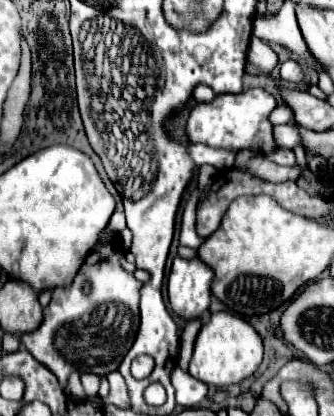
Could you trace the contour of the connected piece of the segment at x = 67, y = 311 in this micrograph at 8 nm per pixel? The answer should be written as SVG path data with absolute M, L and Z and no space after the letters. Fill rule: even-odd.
M97 243L77 273L69 289L53 289L51 303L43 311L43 323L37 331L25 333L21 345L39 363L49 367L65 387L71 371L107 375L119 367L121 357L133 345L139 329L139 289L141 281L121 267L125 251L117 245ZM117 341L117 349L113 347ZM95 345L99 357L95 359ZM103 345L107 345L103 349Z

